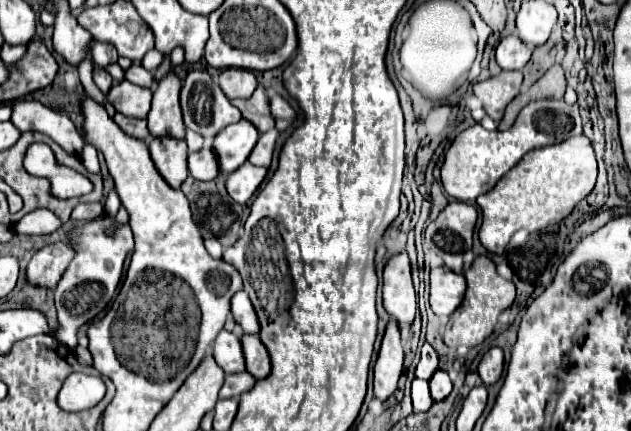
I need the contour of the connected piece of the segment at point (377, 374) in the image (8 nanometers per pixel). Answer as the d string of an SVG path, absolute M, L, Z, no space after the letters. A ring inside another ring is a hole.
M392 320L386 326L378 360L374 364L374 396L378 400L384 402L394 394L398 378L402 374L402 364L404 364L404 350L400 346L400 330Z

